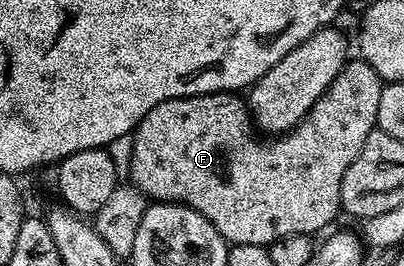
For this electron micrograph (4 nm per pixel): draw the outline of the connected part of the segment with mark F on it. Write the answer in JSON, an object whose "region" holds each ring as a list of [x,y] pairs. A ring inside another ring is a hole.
{"region":[[[361,60],[347,61],[346,67],[340,72],[340,76],[336,76],[336,80],[332,80],[332,84],[326,89],[324,96],[320,96],[320,100],[316,100],[316,104],[312,104],[312,108],[299,120],[297,126],[293,126],[277,136],[264,136],[268,138],[261,138],[254,131],[256,122],[252,117],[247,99],[237,93],[197,94],[191,98],[164,100],[164,104],[156,104],[156,108],[152,108],[152,112],[148,112],[148,116],[144,116],[144,120],[140,120],[140,124],[134,129],[132,154],[128,167],[128,175],[130,174],[131,178],[129,181],[139,194],[155,203],[181,204],[187,210],[195,210],[197,214],[208,219],[212,228],[216,228],[216,232],[220,232],[220,236],[225,238],[227,243],[235,246],[252,244],[253,246],[269,247],[270,243],[280,240],[284,236],[292,236],[293,234],[317,235],[317,230],[324,229],[337,214],[340,214],[342,204],[340,184],[344,180],[344,172],[348,172],[348,164],[352,164],[352,160],[356,160],[356,156],[360,156],[360,148],[364,148],[364,140],[368,140],[368,132],[372,132],[378,125],[380,92],[383,85],[384,80],[369,64]]]}

